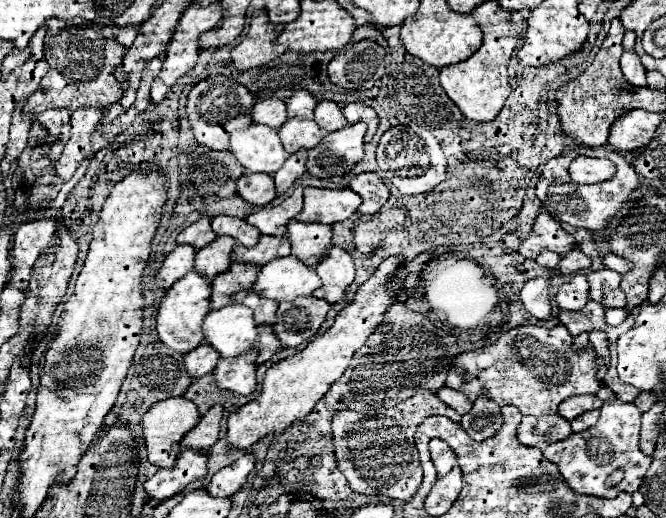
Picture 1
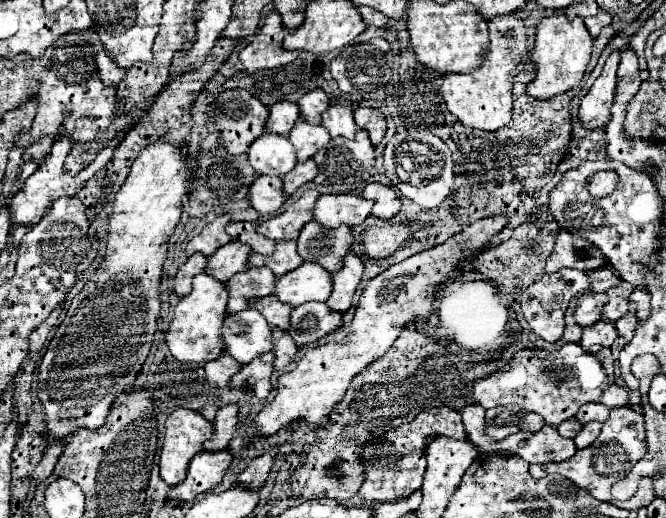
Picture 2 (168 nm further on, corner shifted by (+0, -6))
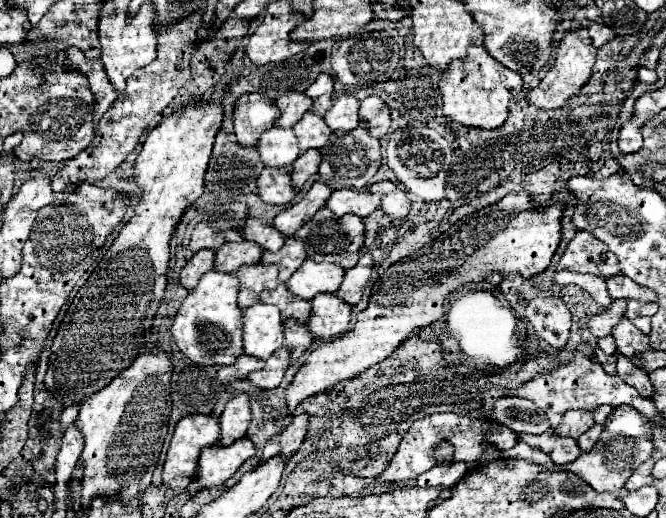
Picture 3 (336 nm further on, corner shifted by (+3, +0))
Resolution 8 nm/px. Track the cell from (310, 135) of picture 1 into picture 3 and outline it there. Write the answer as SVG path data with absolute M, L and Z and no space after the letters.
M306 112L302 116L302 120L298 120L298 124L294 126L294 132L300 142L300 152L306 152L310 148L322 148L326 144L328 136L332 134L332 130L326 126L326 122L312 112Z

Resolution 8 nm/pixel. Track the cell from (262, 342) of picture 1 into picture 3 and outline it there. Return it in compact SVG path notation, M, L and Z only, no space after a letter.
M290 320L284 322L284 338L286 338L286 346L292 350L290 360L298 360L302 352L308 350L310 344L314 342L314 336L306 330L304 324Z

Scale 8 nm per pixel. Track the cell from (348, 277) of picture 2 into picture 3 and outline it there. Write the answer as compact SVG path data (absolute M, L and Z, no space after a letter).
M360 252L360 260L354 268L348 268L344 274L344 282L340 284L336 296L340 296L340 300L344 300L346 304L354 306L358 304L358 300L362 298L362 290L366 286L366 282L370 280L372 274L372 266L374 260L368 252Z

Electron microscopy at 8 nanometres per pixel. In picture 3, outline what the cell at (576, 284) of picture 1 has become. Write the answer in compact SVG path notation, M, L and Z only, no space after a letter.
M614 300L608 308L604 308L604 312L590 316L588 320L588 330L594 336L608 336L612 334L612 328L618 324L618 320L622 318L622 312L626 308L626 300Z

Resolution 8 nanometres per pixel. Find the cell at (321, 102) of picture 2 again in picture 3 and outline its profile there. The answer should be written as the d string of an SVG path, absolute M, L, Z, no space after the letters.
M320 74L316 78L316 82L306 90L306 96L312 98L310 110L318 116L324 116L328 112L328 108L332 106L332 92L334 92L334 86L332 86L330 74Z

